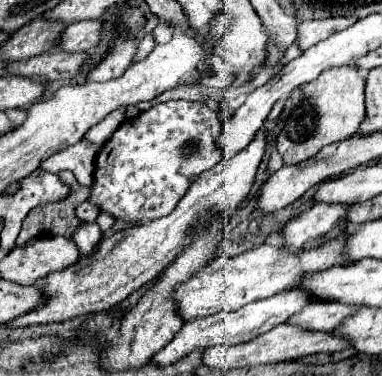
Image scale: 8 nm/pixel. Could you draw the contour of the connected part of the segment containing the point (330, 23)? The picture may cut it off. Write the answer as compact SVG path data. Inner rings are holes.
M329 17L323 21L303 21L303 23L299 23L295 43L299 45L301 51L307 51L311 45L327 39L331 33L347 29L353 23L355 23L355 19L349 19L349 17Z

